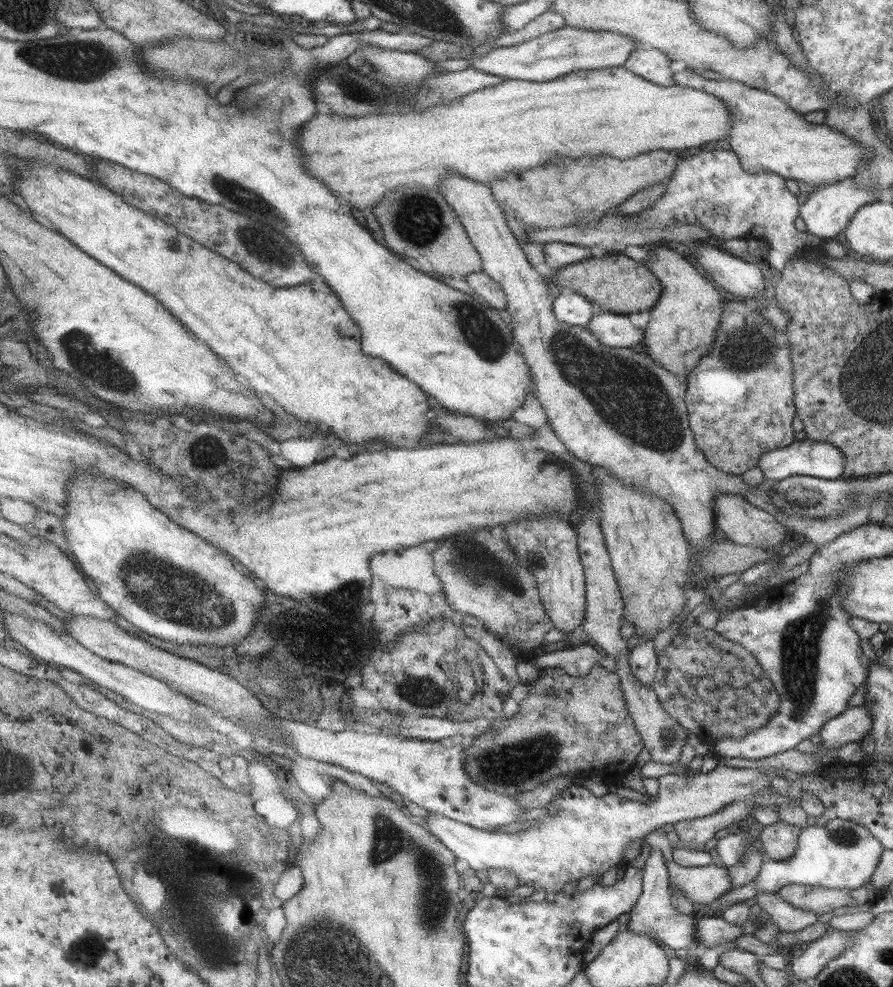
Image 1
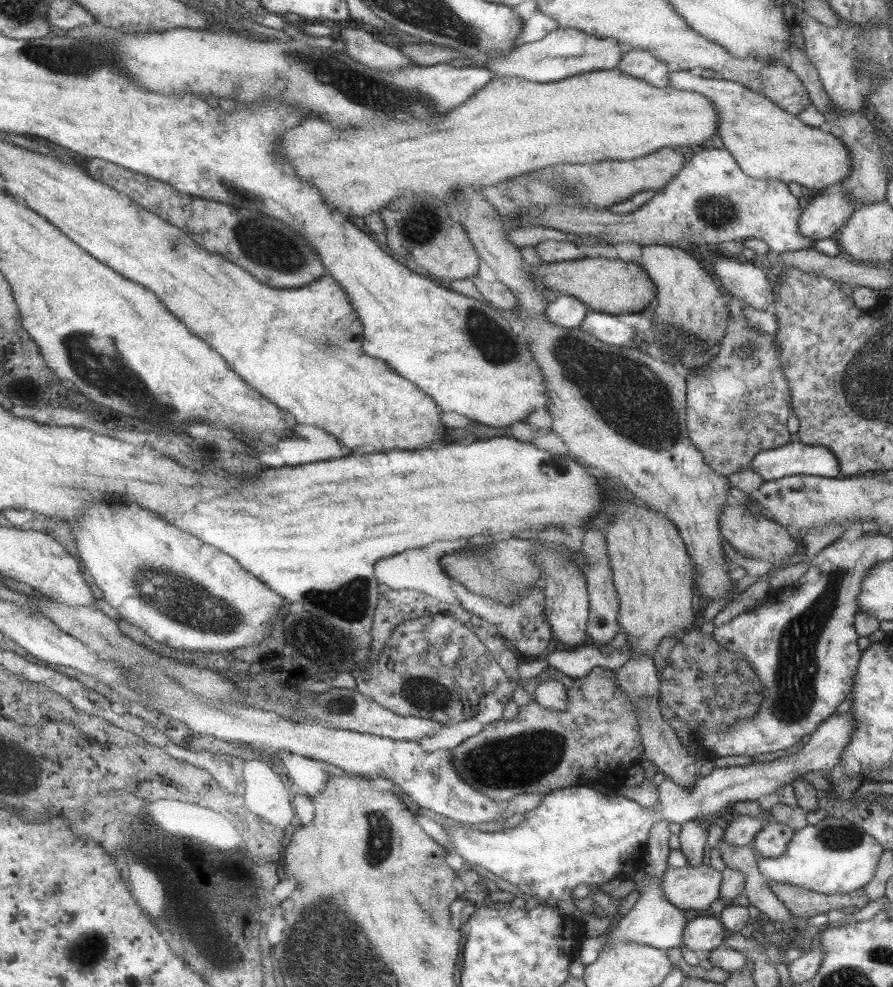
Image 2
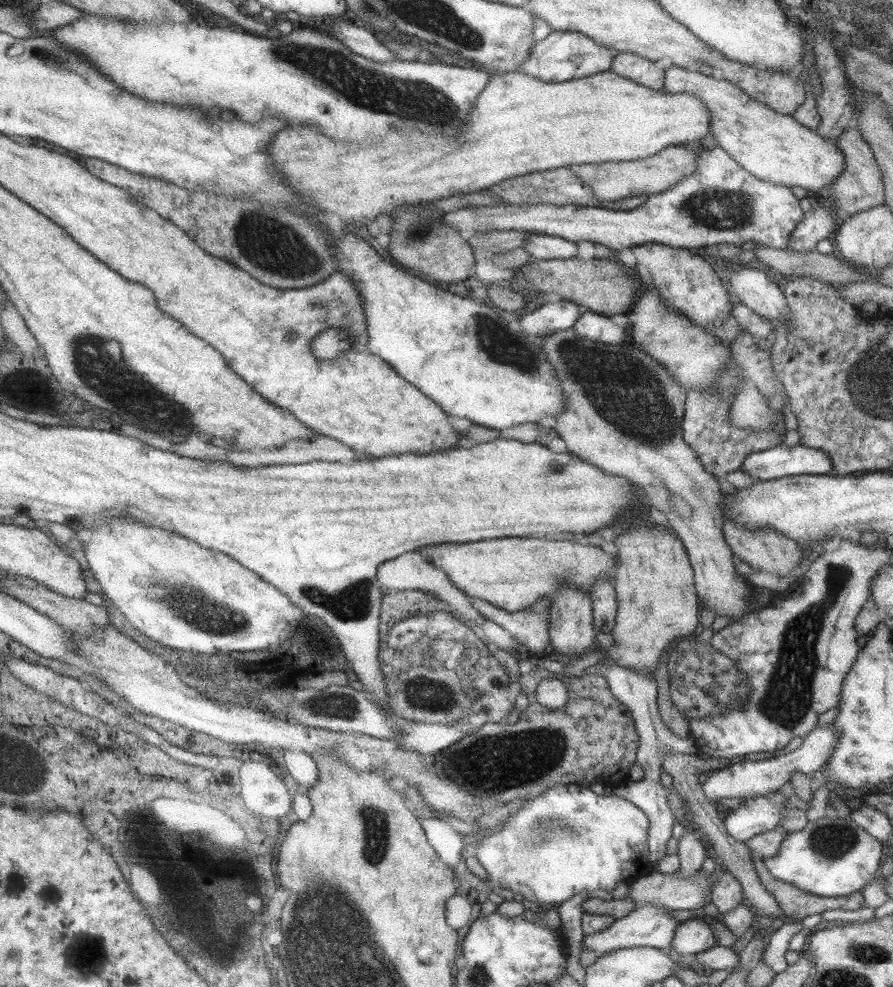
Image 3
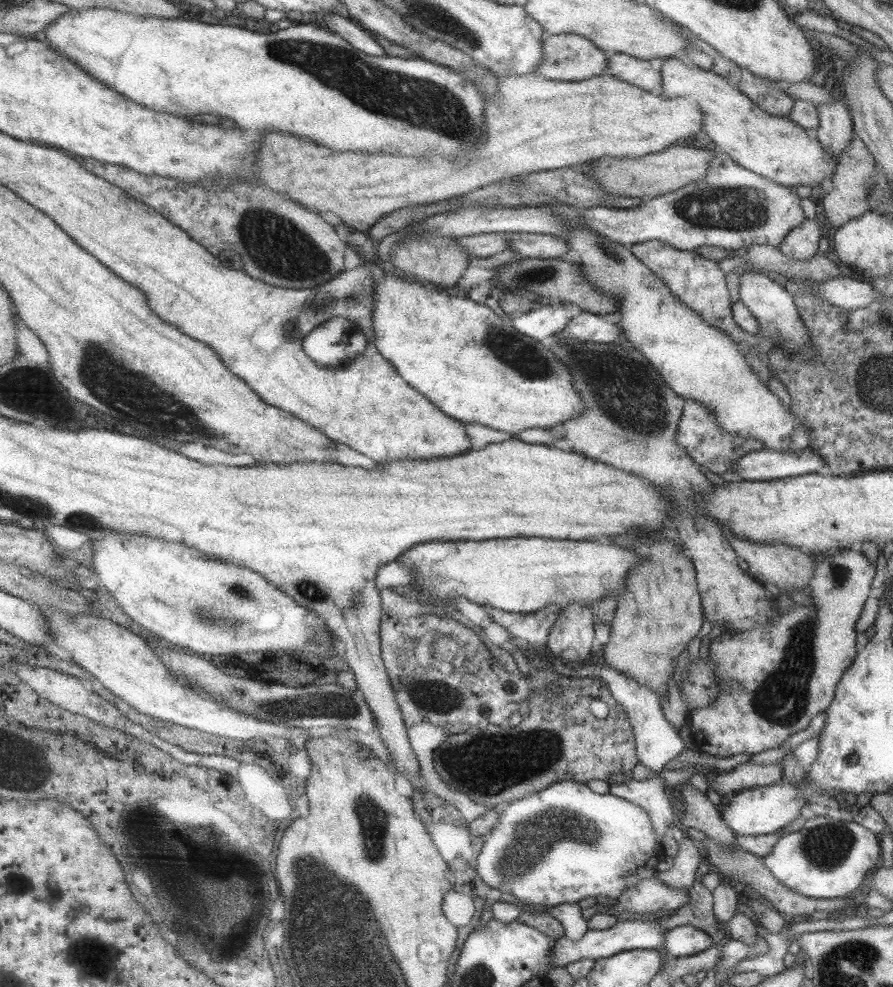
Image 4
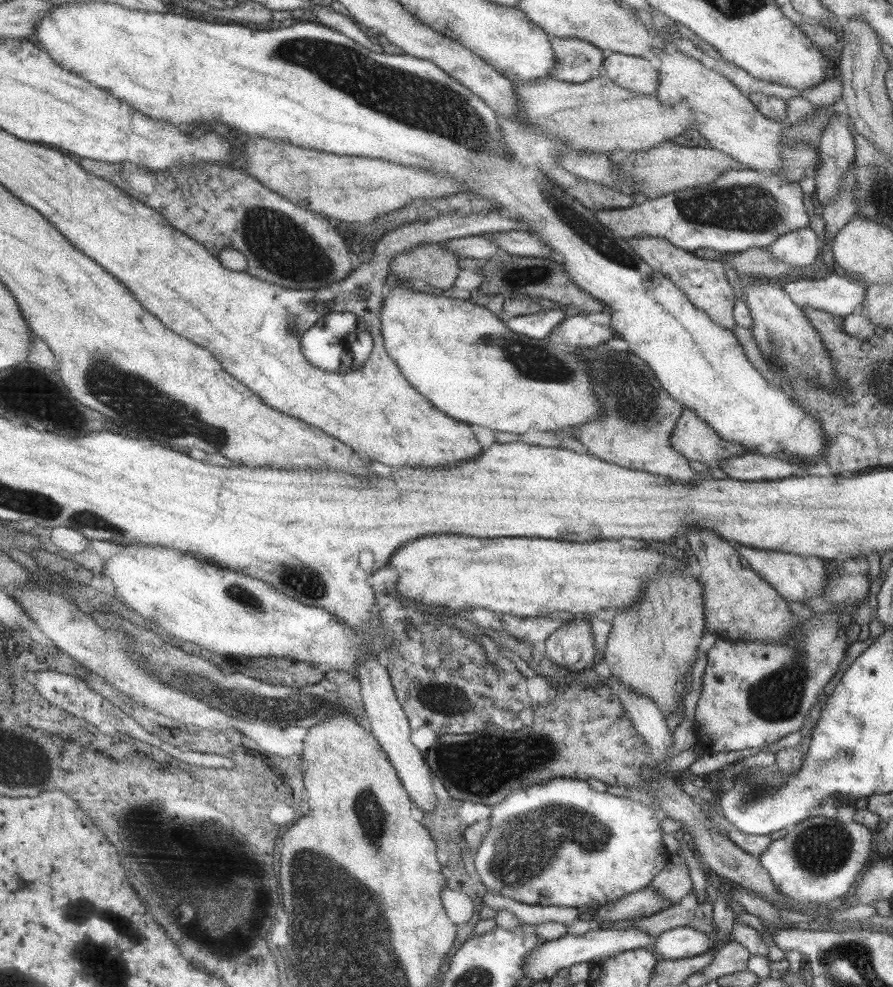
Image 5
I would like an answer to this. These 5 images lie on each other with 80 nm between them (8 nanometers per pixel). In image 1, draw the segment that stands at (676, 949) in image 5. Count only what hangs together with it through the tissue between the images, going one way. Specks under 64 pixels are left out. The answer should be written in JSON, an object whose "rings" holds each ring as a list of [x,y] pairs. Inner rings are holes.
{"rings":[[[720,916],[701,917],[694,924],[694,938],[703,948],[725,944],[743,934],[739,925],[729,924]]]}

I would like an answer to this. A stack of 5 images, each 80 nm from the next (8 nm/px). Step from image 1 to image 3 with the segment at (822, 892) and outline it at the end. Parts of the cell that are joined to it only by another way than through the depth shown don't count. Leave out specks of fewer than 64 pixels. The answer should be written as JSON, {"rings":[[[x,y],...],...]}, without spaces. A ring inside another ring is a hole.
{"rings":[[[753,856],[752,865],[755,867],[759,882],[765,890],[775,898],[778,907],[782,911],[785,920],[799,921],[805,916],[820,914],[824,910],[857,910],[864,906],[864,898],[861,891],[851,893],[847,896],[823,897],[803,892],[791,883],[781,882],[769,874],[763,866],[763,858]]]}

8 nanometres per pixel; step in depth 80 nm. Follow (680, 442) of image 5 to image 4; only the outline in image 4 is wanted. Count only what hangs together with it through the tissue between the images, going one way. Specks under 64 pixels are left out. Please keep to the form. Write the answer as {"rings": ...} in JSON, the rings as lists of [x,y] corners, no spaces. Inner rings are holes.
{"rings":[[[694,400],[684,401],[675,442],[693,459],[693,462],[720,476],[728,470],[730,464],[737,462],[741,456],[764,448],[762,442],[754,438],[741,439],[739,436],[732,436],[723,432],[714,421],[714,416]]]}

